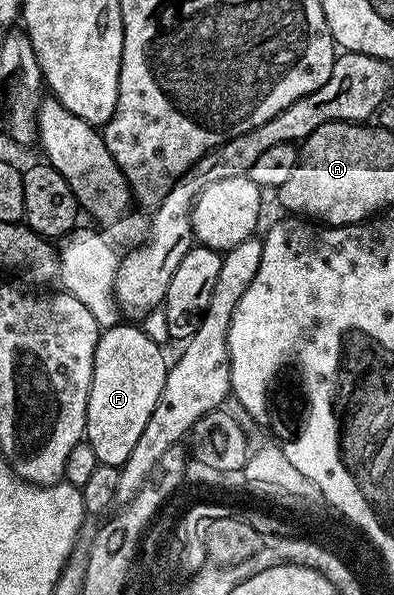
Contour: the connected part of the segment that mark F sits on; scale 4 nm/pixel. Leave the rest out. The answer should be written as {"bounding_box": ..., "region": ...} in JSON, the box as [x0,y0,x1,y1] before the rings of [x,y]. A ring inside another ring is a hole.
{"bounding_box":[85,323,168,467],"region":[[[119,323],[101,330],[94,352],[92,387],[88,395],[85,440],[96,451],[100,465],[121,467],[132,455],[132,447],[140,440],[156,399],[164,391],[168,357],[162,354],[163,346],[146,334],[145,328],[134,323]]]}

